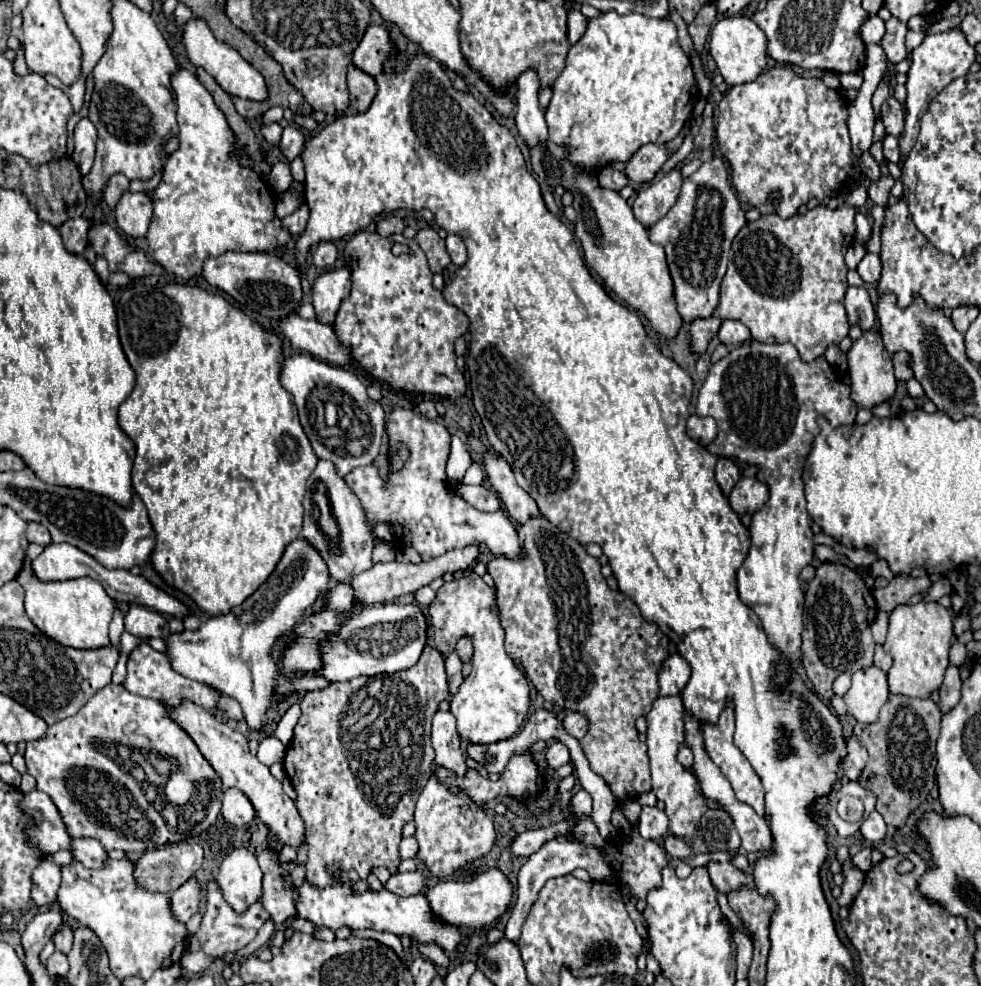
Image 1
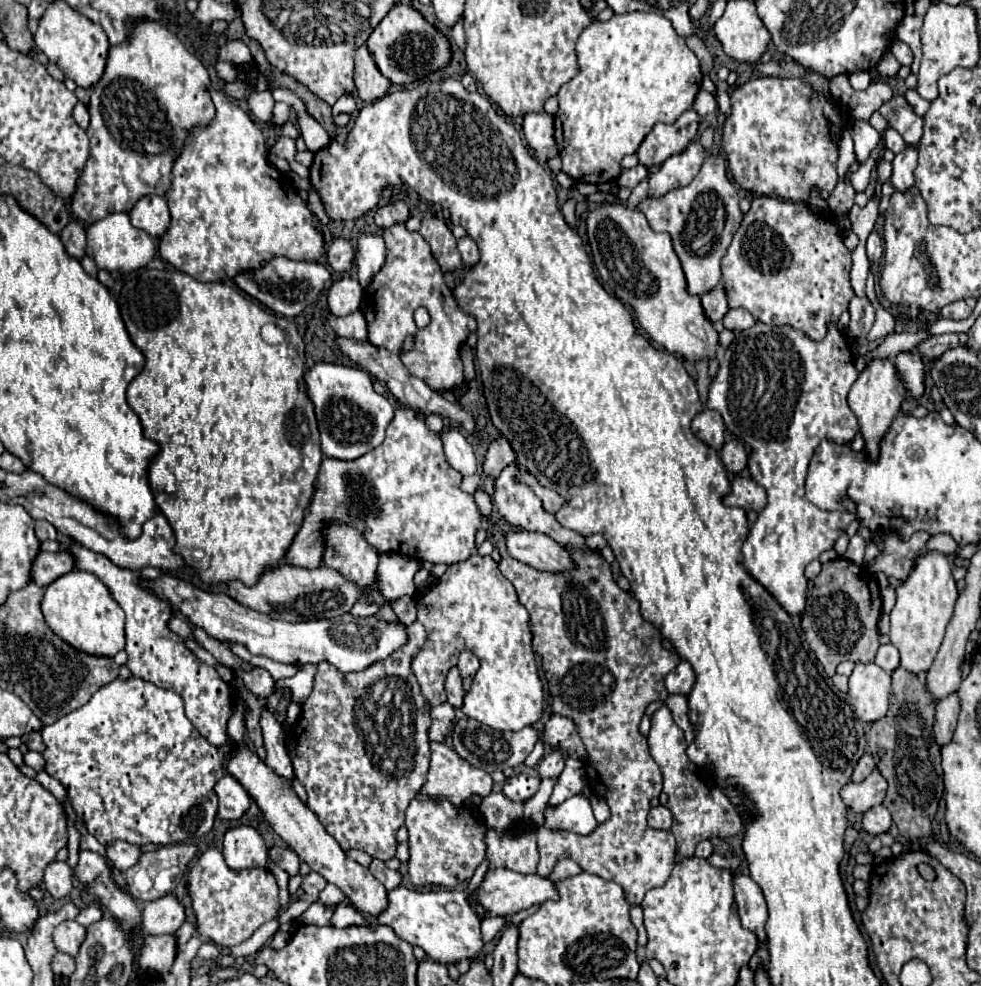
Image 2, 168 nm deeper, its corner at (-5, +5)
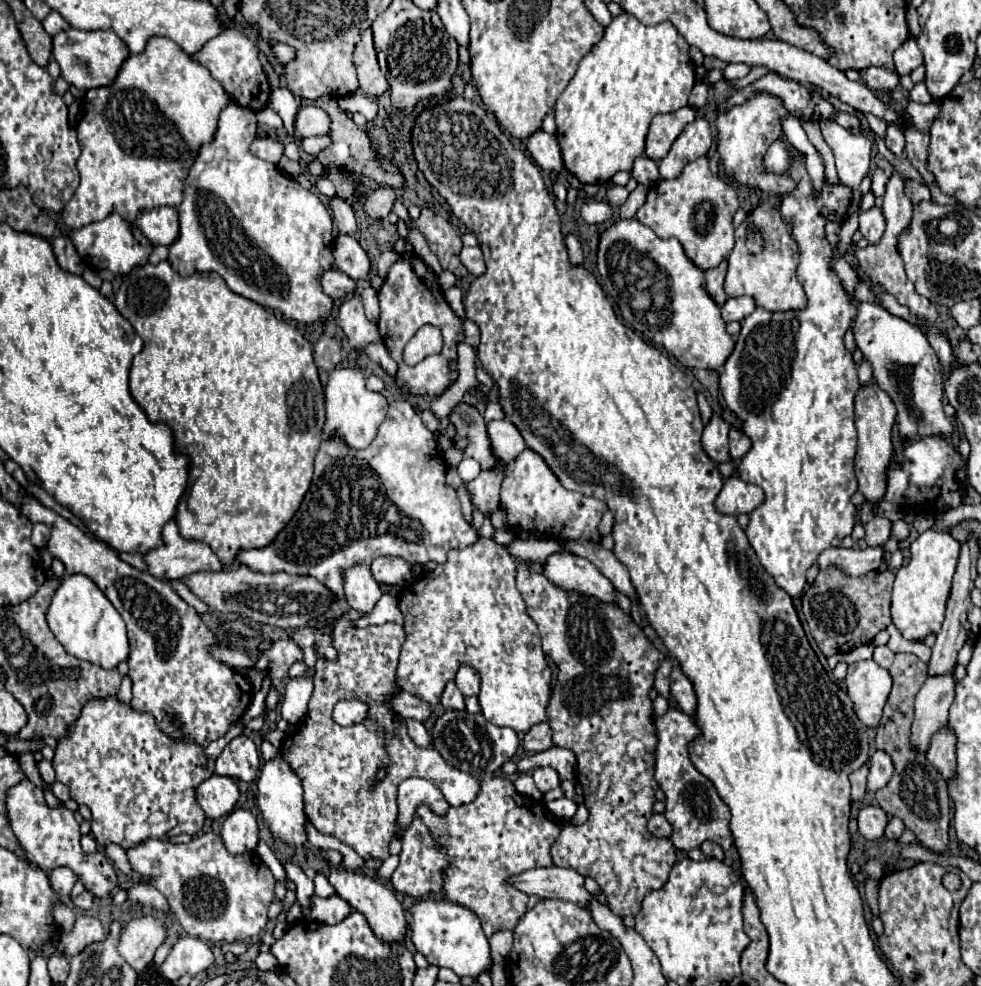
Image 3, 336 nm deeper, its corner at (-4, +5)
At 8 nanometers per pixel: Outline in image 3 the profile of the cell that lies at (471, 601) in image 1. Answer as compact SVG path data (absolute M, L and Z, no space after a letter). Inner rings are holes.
M480 537L476 543L472 543L472 547L452 549L446 563L410 581L400 591L398 603L404 615L406 633L396 671L400 689L434 707L440 703L440 695L444 693L446 683L456 677L460 665L468 665L478 671L482 681L480 705L486 721L500 727L510 727L518 735L526 733L538 723L548 721L546 707L552 695L552 671L540 647L538 627L526 613L524 599L516 589L516 561L502 545L494 543L494 539Z

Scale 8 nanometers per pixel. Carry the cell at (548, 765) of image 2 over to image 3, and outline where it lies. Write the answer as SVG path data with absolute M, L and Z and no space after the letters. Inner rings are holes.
M538 767L532 771L532 777L534 777L534 783L536 787L546 793L550 789L556 789L560 785L560 779L558 779L558 773L552 769L552 767Z

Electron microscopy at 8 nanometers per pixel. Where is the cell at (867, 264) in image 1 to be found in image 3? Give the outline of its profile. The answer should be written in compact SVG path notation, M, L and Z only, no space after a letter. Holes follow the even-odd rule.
M874 205L868 211L860 211L858 219L860 219L860 231L868 239L868 243L878 243L882 233L884 233L884 227L886 227L882 209Z

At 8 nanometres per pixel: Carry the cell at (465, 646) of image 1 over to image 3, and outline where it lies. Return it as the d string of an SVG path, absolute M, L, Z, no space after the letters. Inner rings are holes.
M466 665L460 667L456 675L456 685L464 693L464 697L472 697L480 693L480 677L472 667L466 667Z

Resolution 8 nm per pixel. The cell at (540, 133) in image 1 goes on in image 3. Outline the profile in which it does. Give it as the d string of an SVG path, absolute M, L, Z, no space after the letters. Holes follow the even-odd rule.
M536 131L534 135L528 137L528 145L526 145L530 157L534 159L534 163L542 169L542 171L552 171L558 173L564 169L562 163L562 155L560 155L560 147L554 135L548 135L544 131Z

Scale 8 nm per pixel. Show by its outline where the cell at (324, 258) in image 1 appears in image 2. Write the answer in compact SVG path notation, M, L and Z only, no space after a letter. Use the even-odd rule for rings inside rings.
M335 239L327 249L327 263L335 271L344 273L352 267L353 255L353 247L347 239Z

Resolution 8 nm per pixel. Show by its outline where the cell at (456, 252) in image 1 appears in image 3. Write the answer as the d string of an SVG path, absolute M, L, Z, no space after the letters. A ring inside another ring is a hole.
M464 247L462 253L460 253L460 259L462 259L462 263L466 265L466 269L468 269L472 275L478 277L478 275L484 273L486 263L484 263L484 259L482 259L480 247Z

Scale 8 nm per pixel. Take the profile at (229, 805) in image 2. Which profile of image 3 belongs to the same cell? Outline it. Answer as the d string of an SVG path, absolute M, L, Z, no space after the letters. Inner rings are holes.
M212 775L196 787L196 803L204 809L206 817L218 819L228 815L240 797L238 785L230 777Z

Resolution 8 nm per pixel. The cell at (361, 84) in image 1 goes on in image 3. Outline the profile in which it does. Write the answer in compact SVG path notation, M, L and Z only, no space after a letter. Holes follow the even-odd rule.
M372 29L364 31L360 43L354 49L354 65L358 71L360 89L370 97L380 97L390 85L382 75L376 59L376 49L372 41Z

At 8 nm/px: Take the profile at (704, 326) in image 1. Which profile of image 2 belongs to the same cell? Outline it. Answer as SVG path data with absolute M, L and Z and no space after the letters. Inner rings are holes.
M715 287L713 291L705 293L701 297L701 305L703 305L703 311L705 311L705 317L711 321L711 323L717 323L725 317L725 313L729 311L727 307L727 297L725 297L725 291L723 287Z

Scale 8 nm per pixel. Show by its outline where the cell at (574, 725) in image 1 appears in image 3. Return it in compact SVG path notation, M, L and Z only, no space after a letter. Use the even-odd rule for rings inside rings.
M540 723L540 725L534 725L524 737L522 737L522 745L526 751L544 751L544 749L550 749L552 747L552 731L550 731L550 725L548 723Z

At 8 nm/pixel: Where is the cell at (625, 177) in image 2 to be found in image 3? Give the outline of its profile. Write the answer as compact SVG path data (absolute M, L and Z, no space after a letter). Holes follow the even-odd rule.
M646 155L638 157L638 159L634 161L632 177L634 177L638 183L646 185L646 187L654 187L654 185L660 181L658 163L656 163L656 161L652 161L652 159L648 159Z

